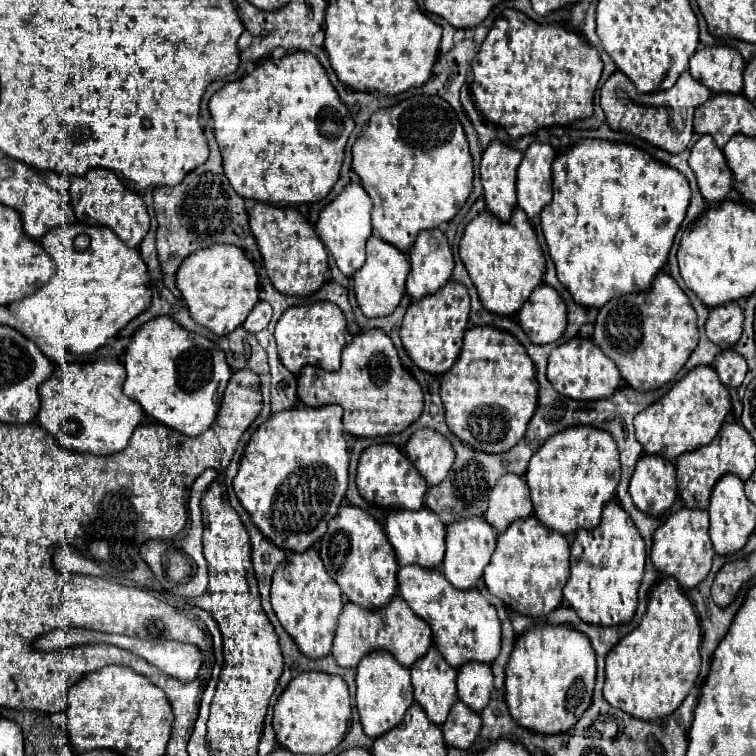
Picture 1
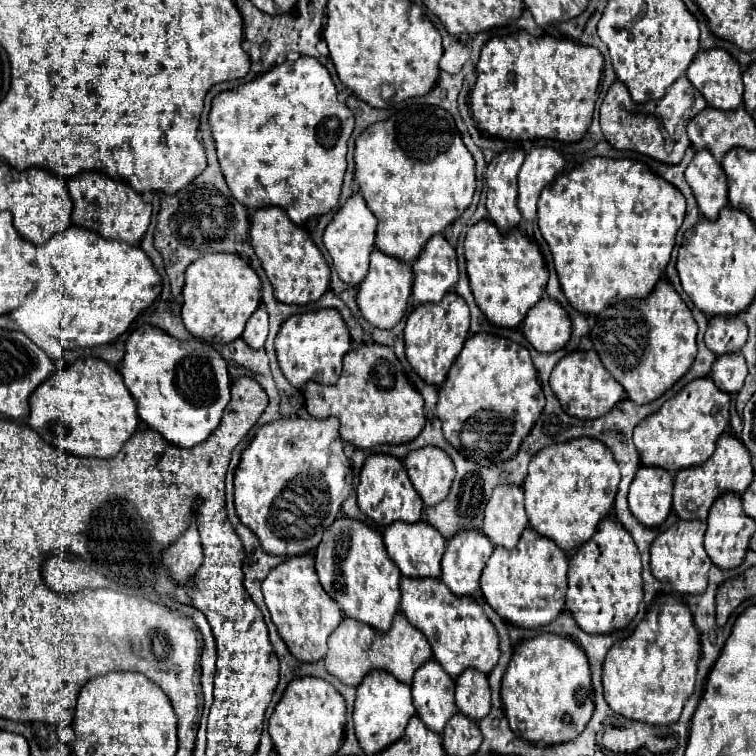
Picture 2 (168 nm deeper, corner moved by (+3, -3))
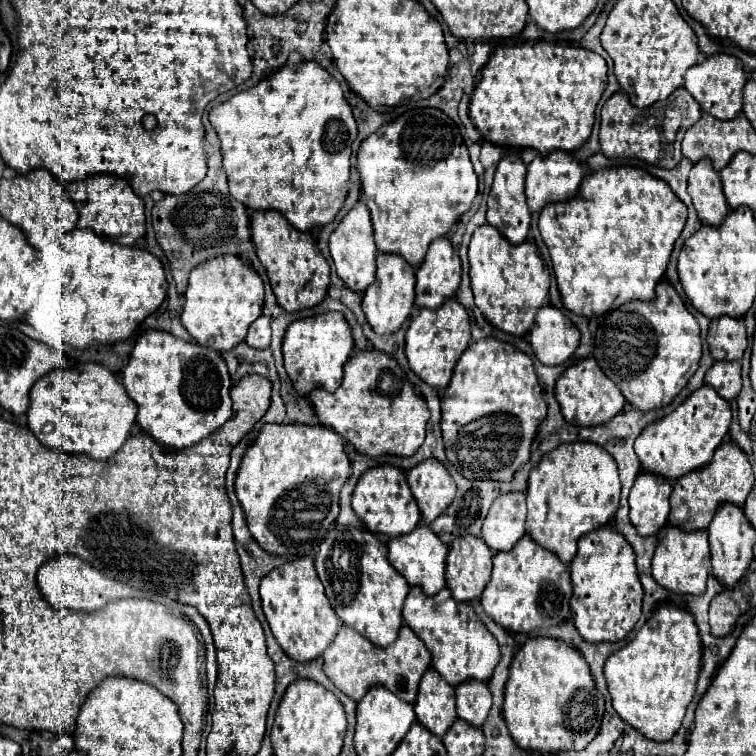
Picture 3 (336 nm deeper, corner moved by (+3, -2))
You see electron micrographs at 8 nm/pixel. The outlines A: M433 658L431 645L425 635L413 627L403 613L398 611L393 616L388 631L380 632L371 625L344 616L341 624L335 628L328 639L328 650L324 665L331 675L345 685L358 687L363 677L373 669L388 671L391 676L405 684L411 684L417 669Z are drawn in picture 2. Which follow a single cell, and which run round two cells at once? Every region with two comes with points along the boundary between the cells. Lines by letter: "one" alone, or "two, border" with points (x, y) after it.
A: one

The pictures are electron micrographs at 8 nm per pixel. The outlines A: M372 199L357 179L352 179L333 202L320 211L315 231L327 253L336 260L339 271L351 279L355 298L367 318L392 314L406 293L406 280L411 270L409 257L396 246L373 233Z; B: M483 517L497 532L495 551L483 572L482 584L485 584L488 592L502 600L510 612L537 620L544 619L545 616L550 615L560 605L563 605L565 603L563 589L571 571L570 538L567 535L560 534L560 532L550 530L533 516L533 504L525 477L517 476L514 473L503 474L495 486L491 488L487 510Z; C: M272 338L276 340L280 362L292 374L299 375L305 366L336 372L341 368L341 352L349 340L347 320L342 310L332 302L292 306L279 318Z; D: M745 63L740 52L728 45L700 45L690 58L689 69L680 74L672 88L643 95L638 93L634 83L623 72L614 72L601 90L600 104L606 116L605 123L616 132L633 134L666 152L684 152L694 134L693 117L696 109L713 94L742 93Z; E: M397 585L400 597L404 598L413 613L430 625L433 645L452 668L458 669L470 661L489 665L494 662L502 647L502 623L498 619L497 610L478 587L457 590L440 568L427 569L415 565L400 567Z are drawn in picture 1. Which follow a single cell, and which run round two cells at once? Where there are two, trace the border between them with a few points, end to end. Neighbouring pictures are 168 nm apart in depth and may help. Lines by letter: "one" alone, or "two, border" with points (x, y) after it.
A: two, border (373, 233), (365, 244), (365, 261), (351, 275), (351, 278)
B: two, border (532, 515), (516, 519), (497, 535)
C: one
D: two, border (689, 70), (693, 77), (713, 93)
E: one

